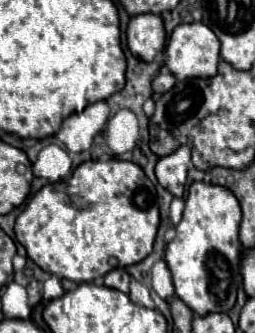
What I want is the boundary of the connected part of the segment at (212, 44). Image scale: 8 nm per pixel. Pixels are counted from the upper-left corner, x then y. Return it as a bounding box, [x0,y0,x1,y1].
[166,24,220,80]

